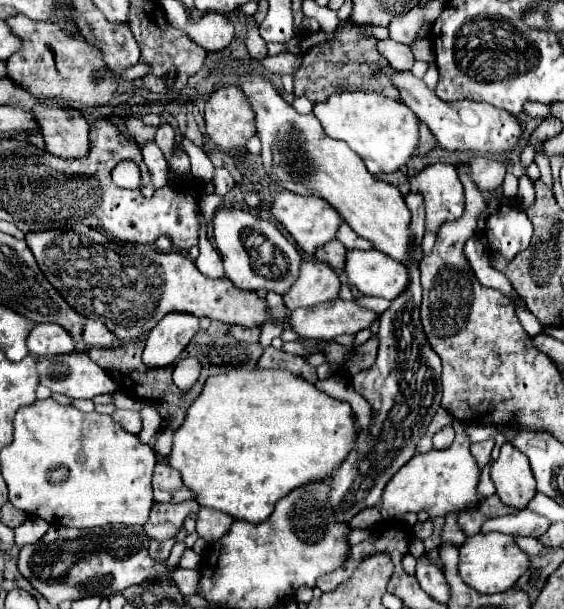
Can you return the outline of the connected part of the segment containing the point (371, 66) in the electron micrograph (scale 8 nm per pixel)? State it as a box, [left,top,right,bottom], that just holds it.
[293,19,401,103]

